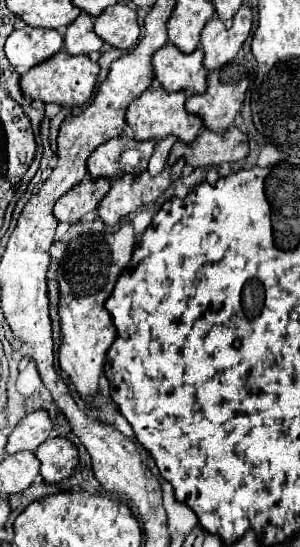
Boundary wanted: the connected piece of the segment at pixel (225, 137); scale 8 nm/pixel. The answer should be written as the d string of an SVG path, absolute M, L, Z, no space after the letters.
M229 127L223 135L217 135L209 129L203 129L195 143L177 141L169 153L167 165L173 167L177 159L185 159L193 169L217 167L221 163L233 163L245 159L249 153L247 135L237 127Z

